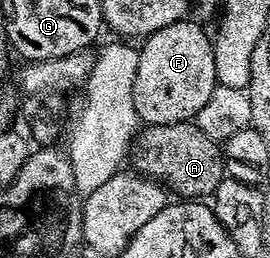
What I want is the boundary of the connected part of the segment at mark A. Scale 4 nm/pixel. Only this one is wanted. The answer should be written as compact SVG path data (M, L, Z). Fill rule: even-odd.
M195 123L147 125L134 142L135 169L166 185L188 200L208 198L225 177L225 155L221 145L208 138Z

